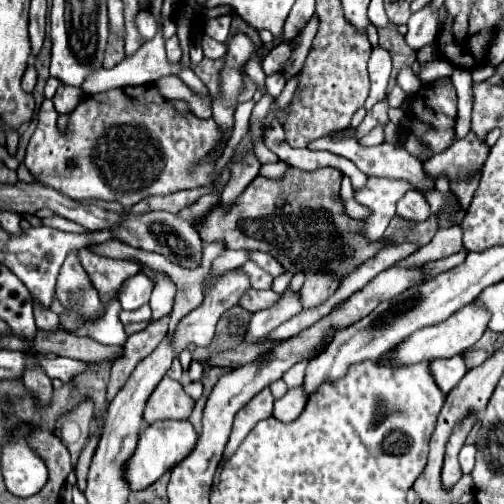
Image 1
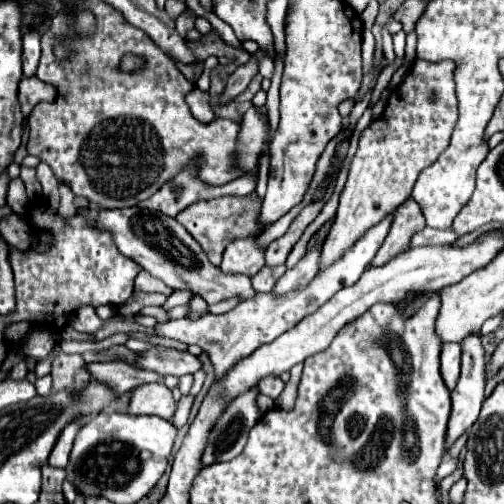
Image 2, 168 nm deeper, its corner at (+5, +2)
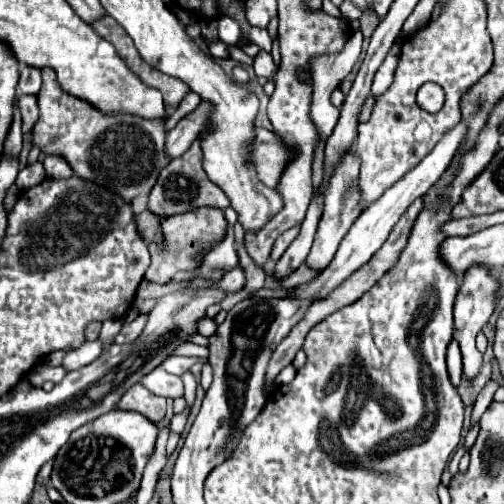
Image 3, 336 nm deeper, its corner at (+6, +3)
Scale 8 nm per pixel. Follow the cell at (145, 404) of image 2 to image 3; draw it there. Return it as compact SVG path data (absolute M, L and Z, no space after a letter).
M140 383L132 385L124 397L118 403L118 409L124 411L136 411L142 413L144 417L148 417L154 423L160 423L166 415L166 399L162 397L154 397L154 393L150 393L148 389L144 389Z

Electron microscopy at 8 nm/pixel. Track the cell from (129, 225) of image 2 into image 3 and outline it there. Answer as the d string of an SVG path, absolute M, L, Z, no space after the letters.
M142 211L142 213L134 215L134 223L138 225L138 231L142 233L142 239L146 243L162 241L162 233L158 233L162 221L164 221L162 217L158 217L156 213L150 213L150 211Z

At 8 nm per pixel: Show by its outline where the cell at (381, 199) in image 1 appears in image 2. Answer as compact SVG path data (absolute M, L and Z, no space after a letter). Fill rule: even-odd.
M417 58L411 64L411 70L407 72L405 80L397 88L391 90L381 118L371 122L361 132L359 148L349 164L349 176L347 176L345 188L341 192L335 222L329 230L329 236L327 236L323 252L321 252L321 268L335 262L335 258L339 258L339 254L343 254L343 250L347 250L347 246L351 246L351 242L355 242L355 238L359 238L359 234L363 234L363 230L369 230L375 222L379 222L379 218L383 218L383 214L391 214L391 210L395 210L395 206L403 204L411 196L411 190L413 190L421 170L431 166L439 158L439 154L443 150L447 150L451 130L455 128L455 122L457 122L455 68L457 68L457 64L453 60L427 62L427 60ZM431 94L435 94L437 100L429 100Z

